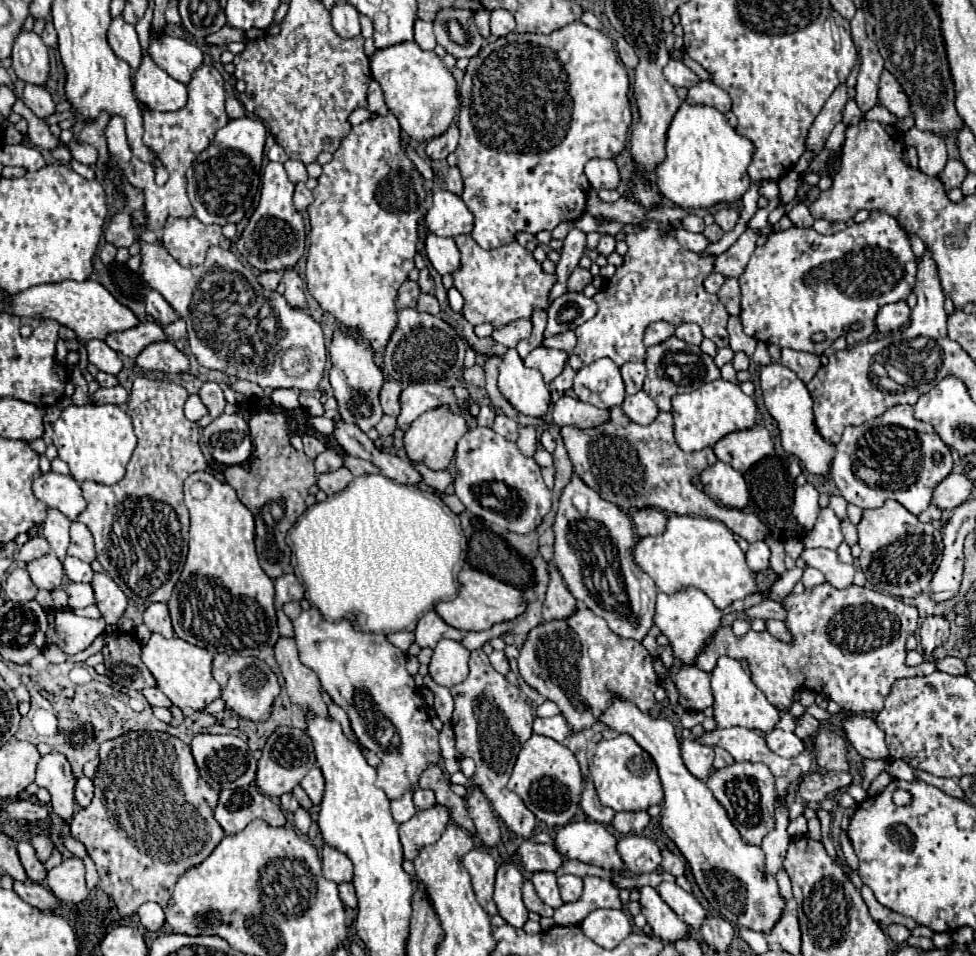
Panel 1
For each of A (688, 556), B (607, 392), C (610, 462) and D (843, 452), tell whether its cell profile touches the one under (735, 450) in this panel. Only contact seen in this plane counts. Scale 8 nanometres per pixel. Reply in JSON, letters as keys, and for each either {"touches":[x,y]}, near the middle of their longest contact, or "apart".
{"A":"apart","B":"apart","C":{"touches":[714,454]},"D":"apart"}

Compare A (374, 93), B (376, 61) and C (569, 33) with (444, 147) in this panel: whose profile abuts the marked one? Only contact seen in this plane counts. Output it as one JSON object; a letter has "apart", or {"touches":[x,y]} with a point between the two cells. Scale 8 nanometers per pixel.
{"A":"apart","B":{"touches":[441,134]},"C":{"touches":[459,136]}}

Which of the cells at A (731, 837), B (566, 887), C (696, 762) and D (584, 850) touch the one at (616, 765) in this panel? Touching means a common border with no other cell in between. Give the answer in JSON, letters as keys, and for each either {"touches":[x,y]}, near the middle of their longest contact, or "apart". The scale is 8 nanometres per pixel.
{"A":{"touches":[651,757]},"B":"apart","C":"apart","D":"apart"}

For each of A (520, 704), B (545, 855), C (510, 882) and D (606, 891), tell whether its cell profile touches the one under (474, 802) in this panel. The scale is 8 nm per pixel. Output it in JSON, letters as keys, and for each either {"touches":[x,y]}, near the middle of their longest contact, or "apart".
{"A":{"touches":[490,804]},"B":"apart","C":"apart","D":"apart"}

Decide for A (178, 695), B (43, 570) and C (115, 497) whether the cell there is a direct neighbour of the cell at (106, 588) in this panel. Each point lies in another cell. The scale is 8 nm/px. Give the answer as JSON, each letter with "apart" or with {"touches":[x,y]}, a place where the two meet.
{"A":"apart","B":"apart","C":{"touches":[117,585]}}

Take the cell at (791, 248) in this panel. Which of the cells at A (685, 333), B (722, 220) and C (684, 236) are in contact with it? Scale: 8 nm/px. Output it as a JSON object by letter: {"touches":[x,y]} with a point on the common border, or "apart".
{"A":"apart","B":"apart","C":"apart"}

